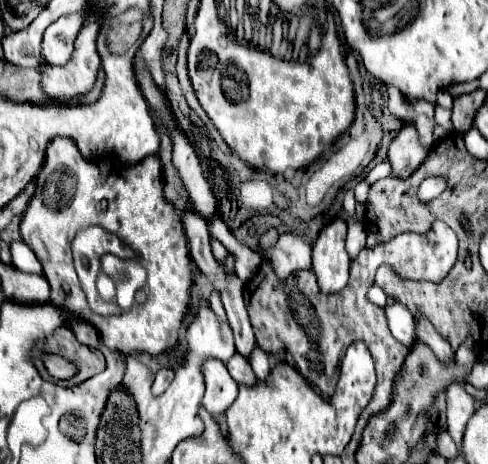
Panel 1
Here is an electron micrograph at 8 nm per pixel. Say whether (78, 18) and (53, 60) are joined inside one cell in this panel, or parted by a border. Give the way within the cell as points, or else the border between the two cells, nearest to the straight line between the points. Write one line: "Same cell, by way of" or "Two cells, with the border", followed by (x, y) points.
Same cell, by way of (49, 34)

